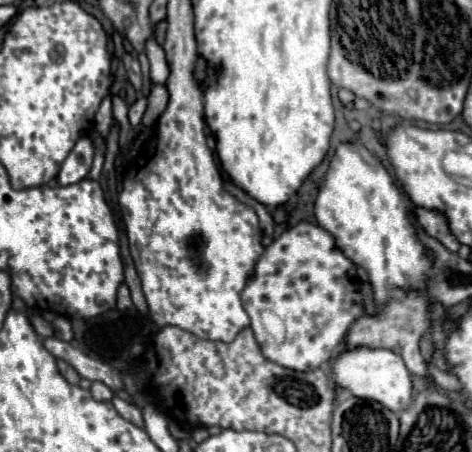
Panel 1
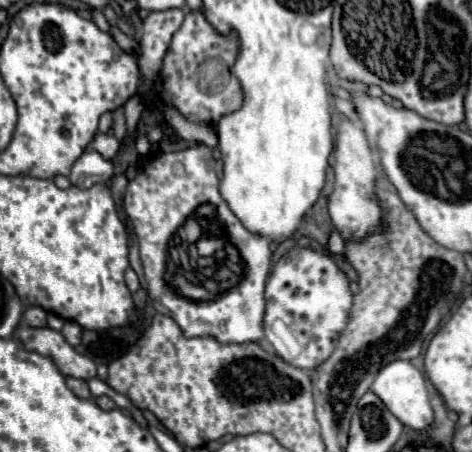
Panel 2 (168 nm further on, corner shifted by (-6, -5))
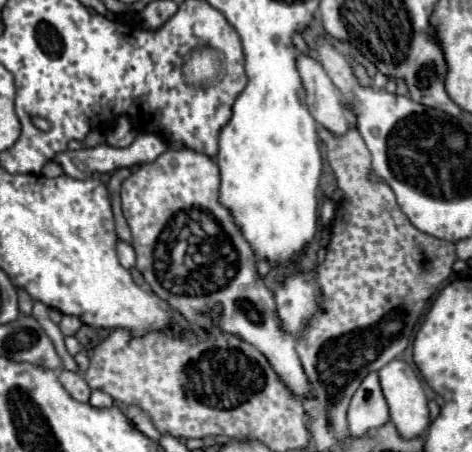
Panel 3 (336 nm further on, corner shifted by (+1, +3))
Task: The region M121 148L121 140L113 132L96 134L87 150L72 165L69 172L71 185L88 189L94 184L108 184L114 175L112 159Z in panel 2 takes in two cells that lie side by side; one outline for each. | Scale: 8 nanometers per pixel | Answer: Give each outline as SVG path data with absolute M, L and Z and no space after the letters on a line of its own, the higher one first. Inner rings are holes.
M113 132L96 134L87 146L87 150L99 152L105 160L112 161L121 148L121 140Z
M86 150L72 165L69 172L71 185L88 189L94 184L108 184L113 178L113 162L105 160L99 152Z

